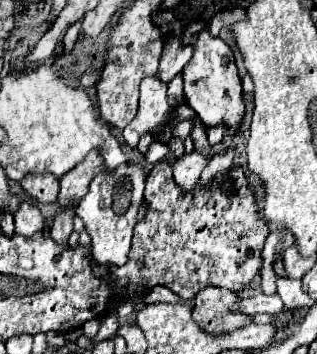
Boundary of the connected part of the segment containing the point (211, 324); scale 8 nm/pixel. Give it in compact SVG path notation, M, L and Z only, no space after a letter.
M204 288L194 298L194 310L192 318L198 322L198 326L210 334L218 332L232 332L246 324L250 324L248 314L234 314L228 310L232 302L238 300L236 292L230 292L226 288Z

